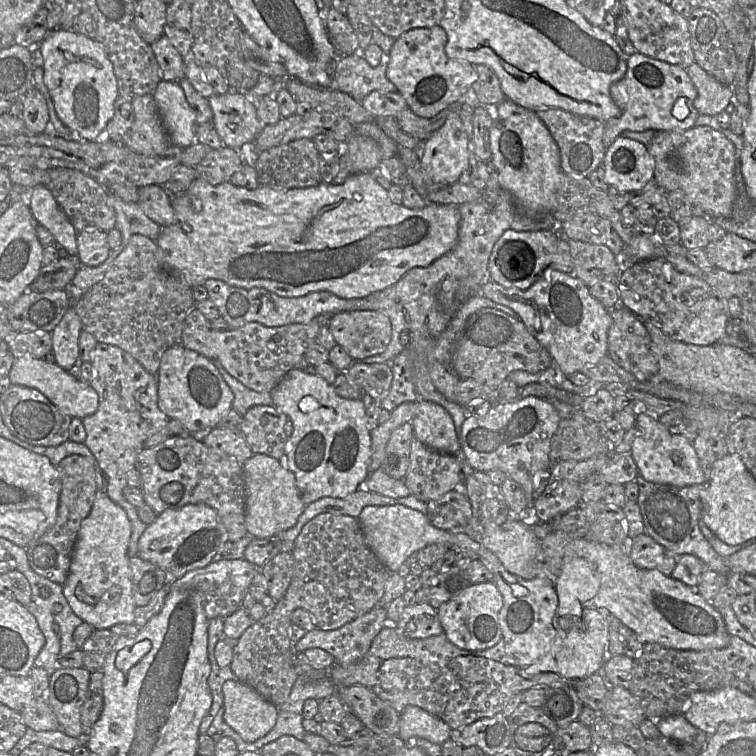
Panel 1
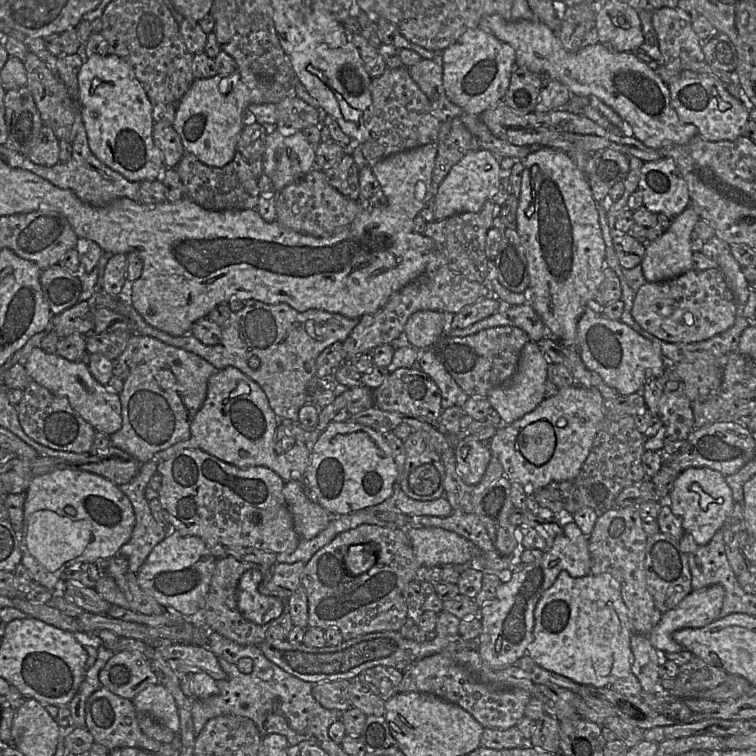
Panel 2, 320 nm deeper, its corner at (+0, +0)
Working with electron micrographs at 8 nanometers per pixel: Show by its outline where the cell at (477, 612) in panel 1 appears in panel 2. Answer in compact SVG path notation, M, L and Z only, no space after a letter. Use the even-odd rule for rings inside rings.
M576 523L564 524L562 534L553 539L541 559L532 564L521 563L511 579L499 585L495 597L480 607L482 631L476 643L482 659L494 669L515 665L533 640L535 609L544 592L553 585L561 571L579 578L590 574L591 567L588 537Z

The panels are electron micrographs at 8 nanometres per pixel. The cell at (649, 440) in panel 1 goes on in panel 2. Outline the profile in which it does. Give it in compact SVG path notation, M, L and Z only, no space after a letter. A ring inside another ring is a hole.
M689 467L681 471L668 494L667 503L683 528L699 545L706 545L731 516L734 508L732 490L720 472L705 467Z

